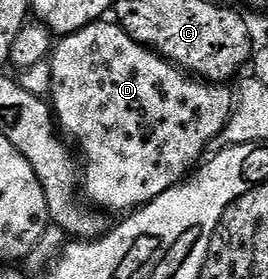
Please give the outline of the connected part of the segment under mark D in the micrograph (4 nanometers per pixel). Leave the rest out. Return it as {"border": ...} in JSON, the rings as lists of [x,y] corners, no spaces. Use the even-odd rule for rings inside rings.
{"border":[[[109,19],[92,21],[87,27],[83,27],[79,31],[69,33],[67,36],[60,38],[51,50],[51,56],[47,61],[47,68],[49,71],[47,93],[51,98],[51,108],[55,124],[58,130],[70,142],[77,141],[82,155],[85,156],[85,165],[83,161],[83,168],[79,173],[80,196],[92,208],[98,211],[110,211],[109,209],[114,209],[115,212],[122,212],[121,214],[124,214],[126,211],[132,211],[142,205],[146,205],[148,201],[154,201],[156,197],[163,195],[163,191],[173,188],[174,185],[180,185],[182,181],[186,180],[194,172],[198,162],[206,156],[205,148],[212,141],[216,142],[220,138],[222,131],[225,130],[226,123],[228,123],[229,118],[235,112],[234,90],[232,93],[229,87],[226,87],[224,84],[206,83],[186,73],[178,65],[173,65],[165,57],[161,57],[159,54],[154,53],[152,49],[148,49],[146,45],[140,45],[135,39],[131,39],[131,35],[127,35],[123,32],[120,25]]]}

